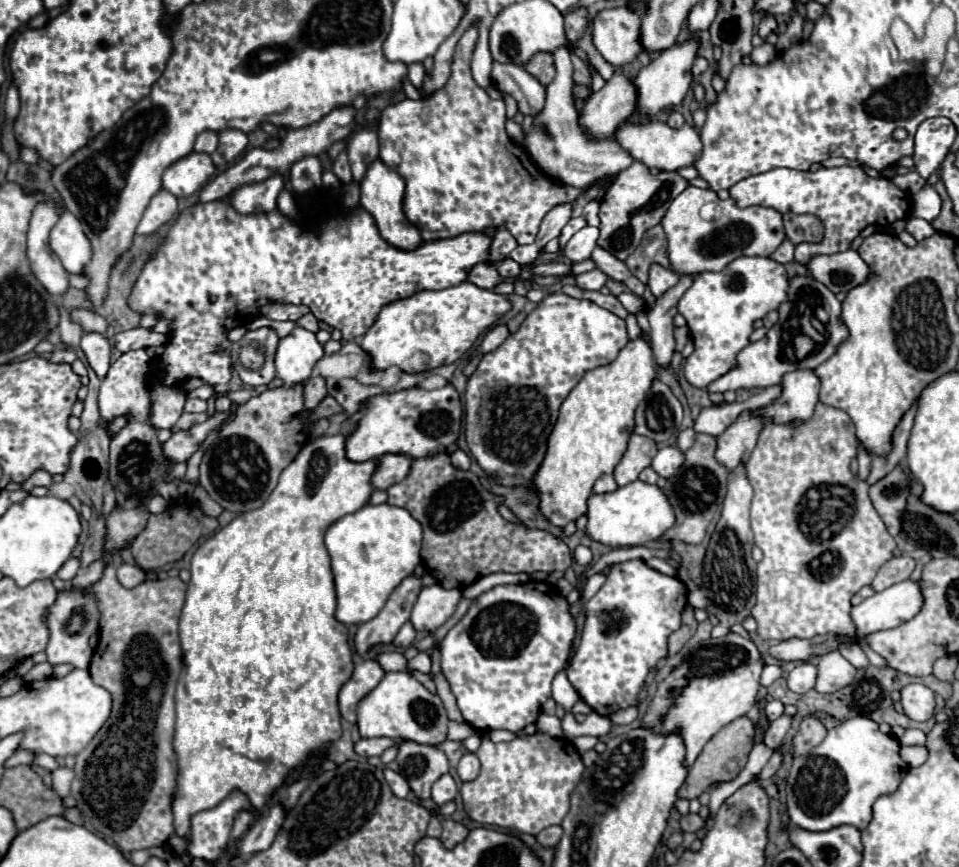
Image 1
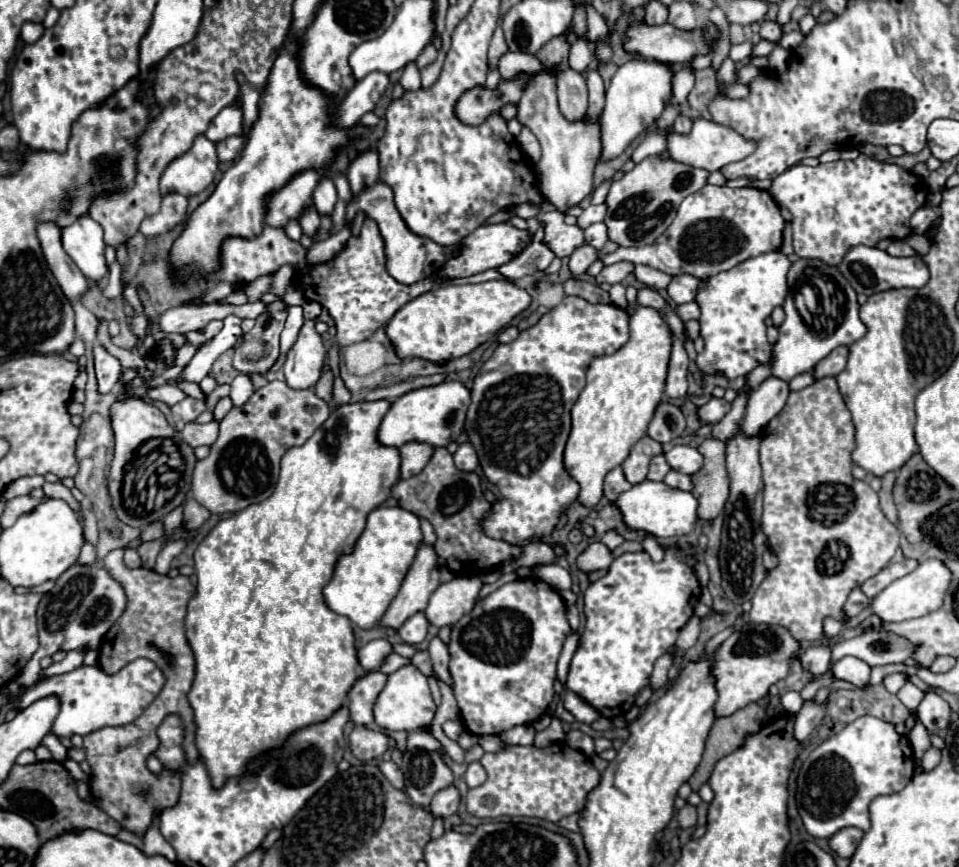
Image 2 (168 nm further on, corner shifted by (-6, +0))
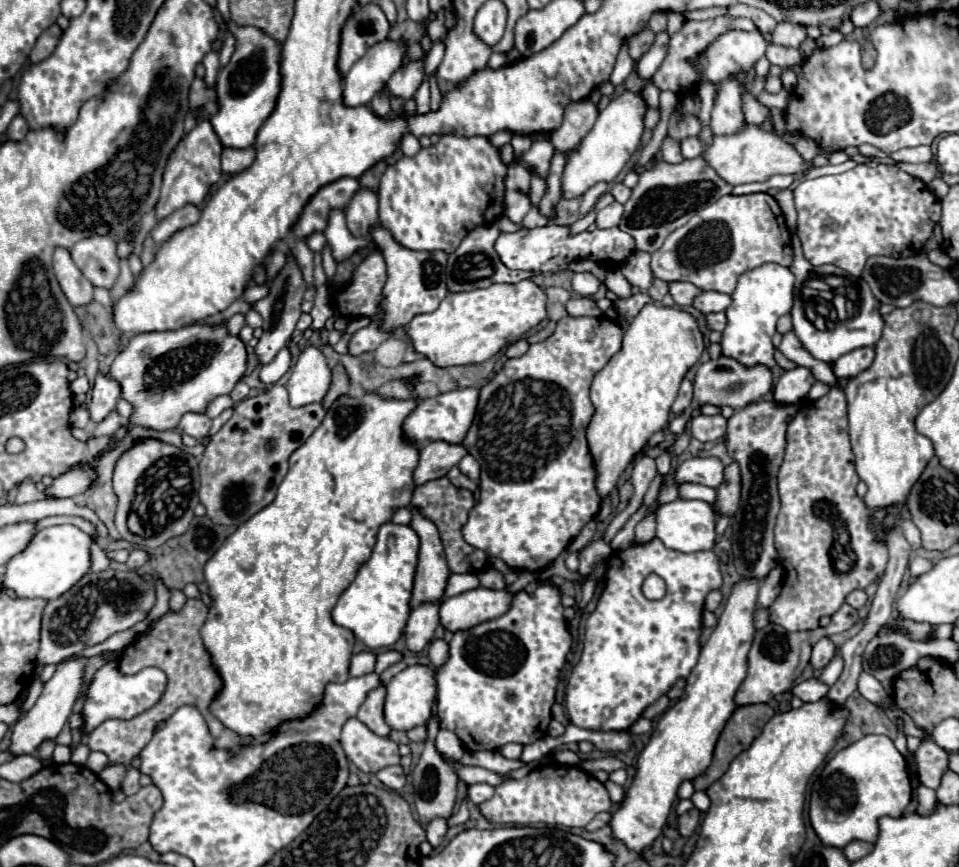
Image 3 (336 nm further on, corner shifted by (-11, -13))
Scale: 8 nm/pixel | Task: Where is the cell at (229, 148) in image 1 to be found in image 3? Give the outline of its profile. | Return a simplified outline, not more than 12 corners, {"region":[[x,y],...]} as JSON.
{"region":[[224,148],[222,170],[238,174],[254,162],[254,148]]}

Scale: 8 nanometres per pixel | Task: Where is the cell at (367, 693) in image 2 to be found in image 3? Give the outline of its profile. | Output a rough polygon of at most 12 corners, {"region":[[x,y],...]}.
{"region":[[386,688],[368,694],[358,720],[374,734],[388,736],[384,722]]}

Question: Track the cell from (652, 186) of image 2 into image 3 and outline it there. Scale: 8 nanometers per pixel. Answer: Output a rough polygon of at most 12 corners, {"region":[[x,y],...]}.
{"region":[[702,156],[662,158],[618,224],[656,252],[688,216],[730,194]]}

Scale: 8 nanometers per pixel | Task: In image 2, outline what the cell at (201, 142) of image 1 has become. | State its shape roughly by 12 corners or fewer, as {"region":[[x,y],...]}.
{"region":[[239,101],[221,109],[205,137],[213,143],[243,135]]}

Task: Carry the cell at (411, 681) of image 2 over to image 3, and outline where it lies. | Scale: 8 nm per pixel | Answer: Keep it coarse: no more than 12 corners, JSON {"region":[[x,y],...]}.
{"region":[[408,666],[386,684],[392,730],[426,726],[436,700],[430,668]]}

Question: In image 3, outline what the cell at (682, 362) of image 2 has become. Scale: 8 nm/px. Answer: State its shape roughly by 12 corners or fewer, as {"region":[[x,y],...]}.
{"region":[[684,378],[672,404],[682,414],[692,402],[692,382]]}

